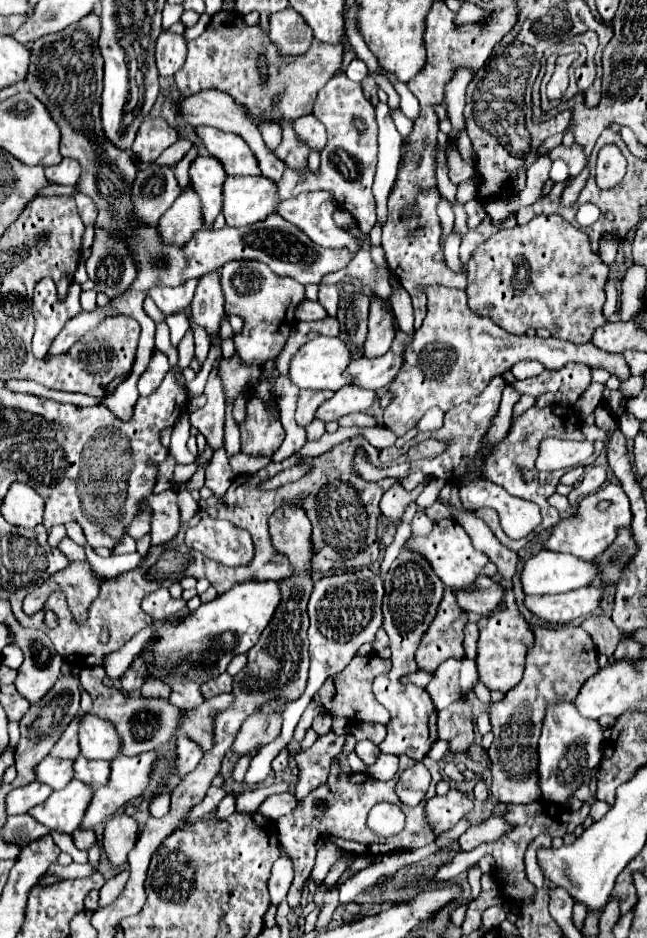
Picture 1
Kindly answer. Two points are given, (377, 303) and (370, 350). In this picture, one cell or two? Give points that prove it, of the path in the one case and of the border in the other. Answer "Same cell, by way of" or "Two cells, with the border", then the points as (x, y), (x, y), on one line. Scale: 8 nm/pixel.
Same cell, by way of (374, 340)

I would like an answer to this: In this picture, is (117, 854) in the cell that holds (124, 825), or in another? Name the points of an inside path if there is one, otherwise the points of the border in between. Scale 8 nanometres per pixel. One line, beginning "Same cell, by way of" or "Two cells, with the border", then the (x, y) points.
Same cell, by way of (120, 840)

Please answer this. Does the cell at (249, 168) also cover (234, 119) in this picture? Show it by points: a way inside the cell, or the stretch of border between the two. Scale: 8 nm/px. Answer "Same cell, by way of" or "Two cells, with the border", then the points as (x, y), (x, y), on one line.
Two cells, with the border (196, 127), (211, 126), (242, 137), (243, 141), (246, 142), (254, 156), (258, 159), (262, 175)

